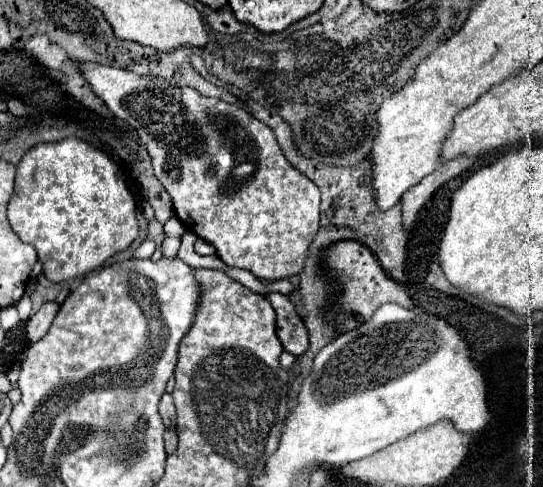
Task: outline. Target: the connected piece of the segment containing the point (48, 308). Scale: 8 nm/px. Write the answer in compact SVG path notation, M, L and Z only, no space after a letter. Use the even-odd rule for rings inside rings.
M46 301L46 303L38 309L38 313L30 317L30 321L26 323L26 337L28 337L30 343L34 343L34 341L38 341L38 339L44 337L44 333L48 331L52 319L54 319L56 313L58 313L58 307L60 307L60 305L58 305L56 301Z

